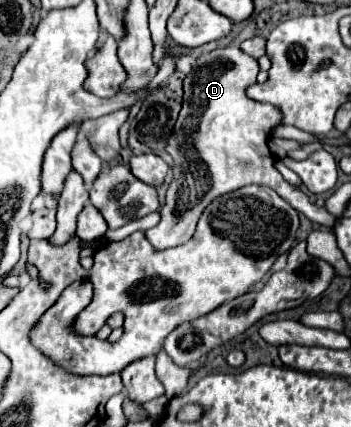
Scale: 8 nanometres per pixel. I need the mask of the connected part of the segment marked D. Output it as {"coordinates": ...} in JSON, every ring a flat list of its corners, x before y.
{"coordinates":[[223,47,215,49,211,53,205,53,197,59,193,71,183,79,183,105,177,117,177,123,173,127,173,141,167,143,167,153,173,159,171,165,171,183,165,195,165,205,161,207,161,221,153,229,147,231,149,243,155,247,155,251,163,251,169,247,177,247,187,243,193,233,195,225,203,213,203,209,215,199,225,193,237,191,245,185,265,185,277,191,293,209,303,213,307,219,333,227,335,217,329,215,323,207,315,207,309,197,297,189,285,183,281,173,275,169,275,157,271,155,267,141,271,137,271,131,281,125,281,109,271,105,271,103,261,103,251,97,247,97,247,87,257,83,257,73,259,73,259,63,245,55,239,47]]}

